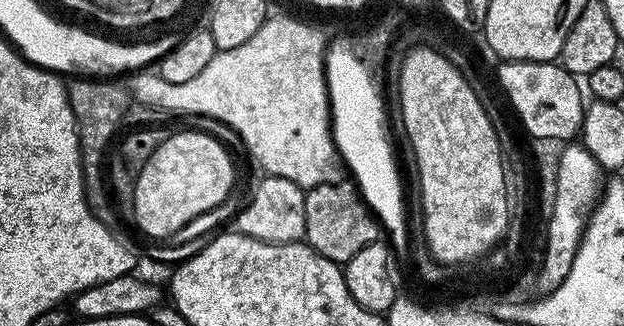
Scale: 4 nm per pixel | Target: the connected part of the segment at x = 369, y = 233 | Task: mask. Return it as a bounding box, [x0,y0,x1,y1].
[305,183,379,266]

